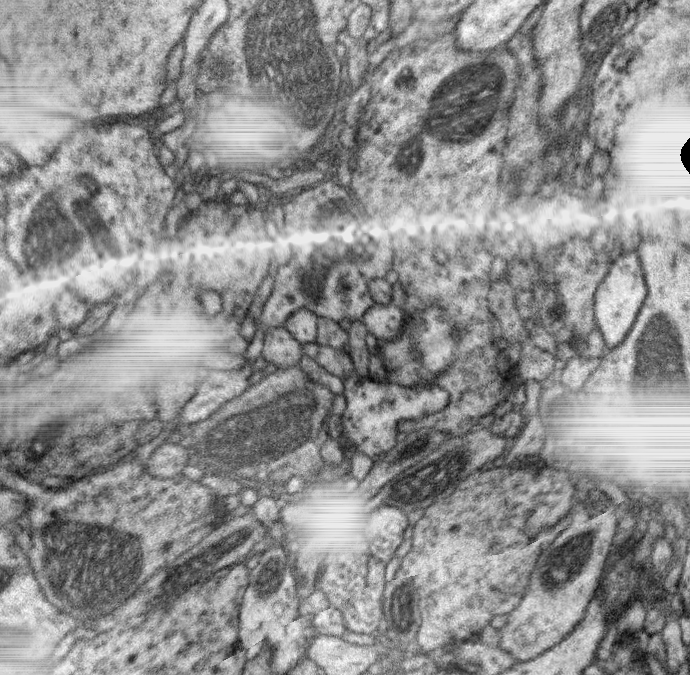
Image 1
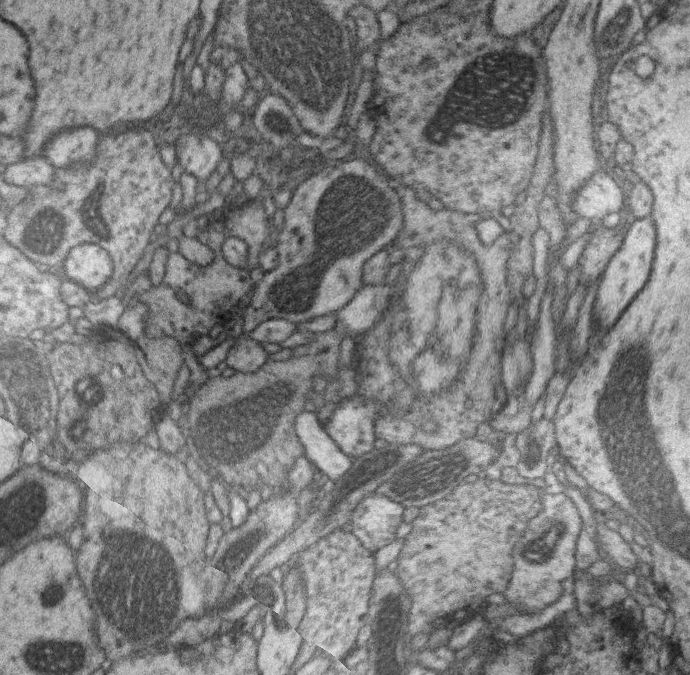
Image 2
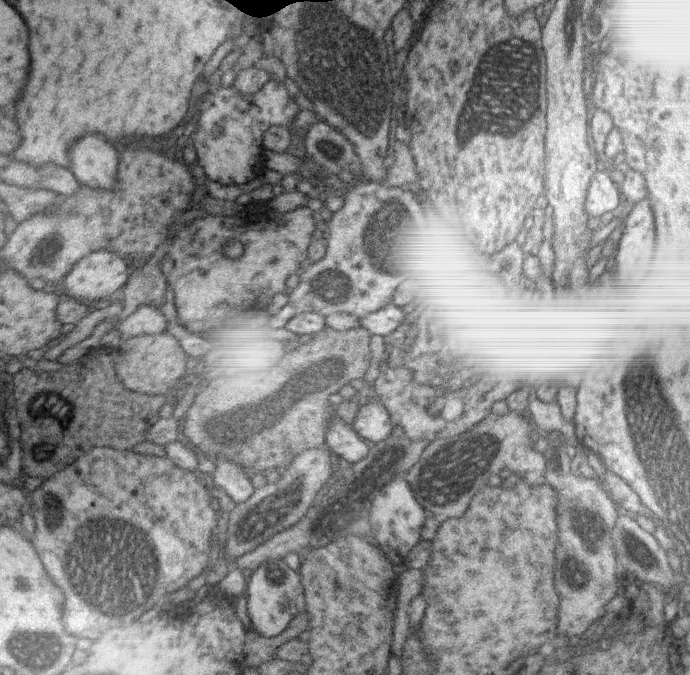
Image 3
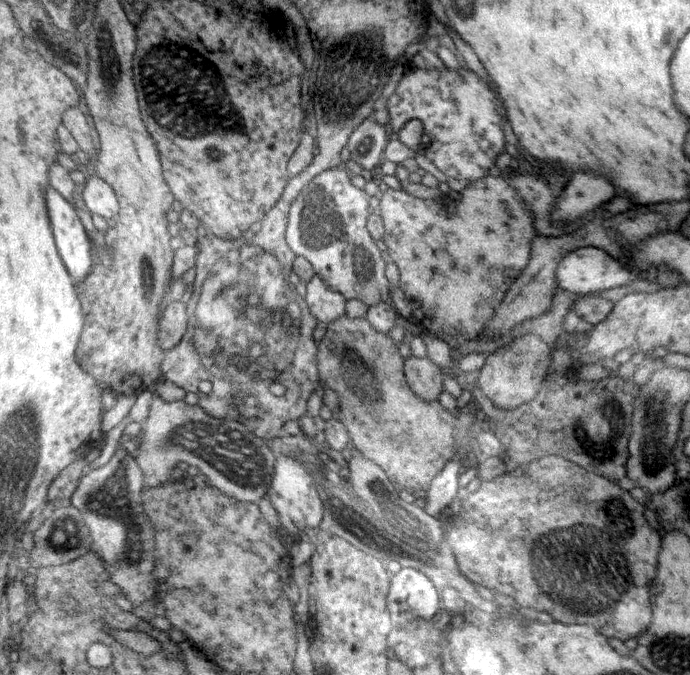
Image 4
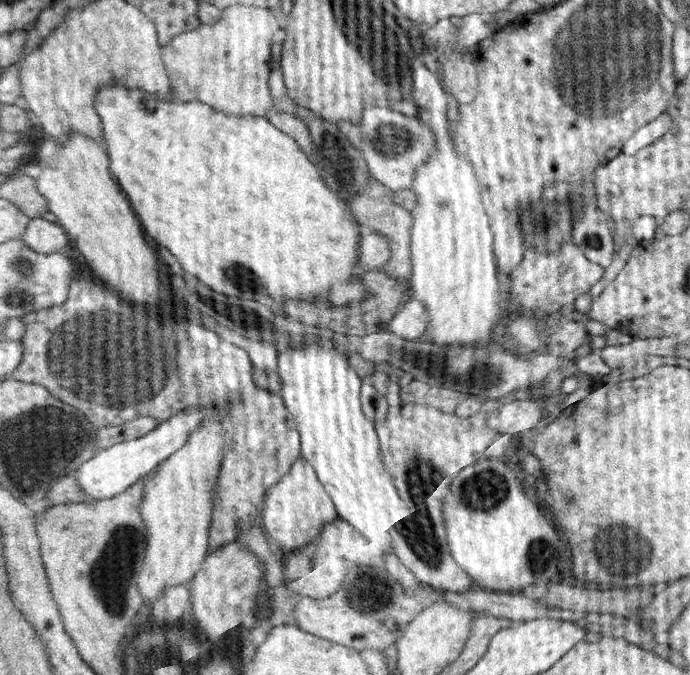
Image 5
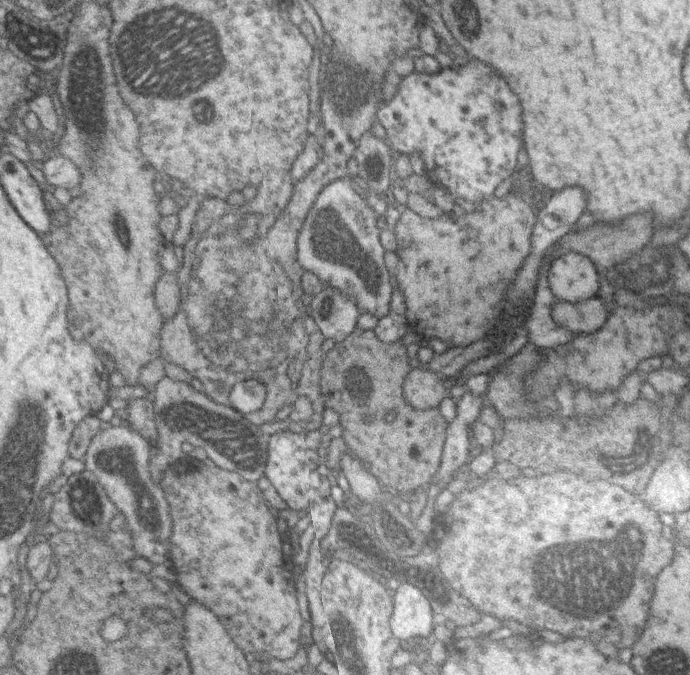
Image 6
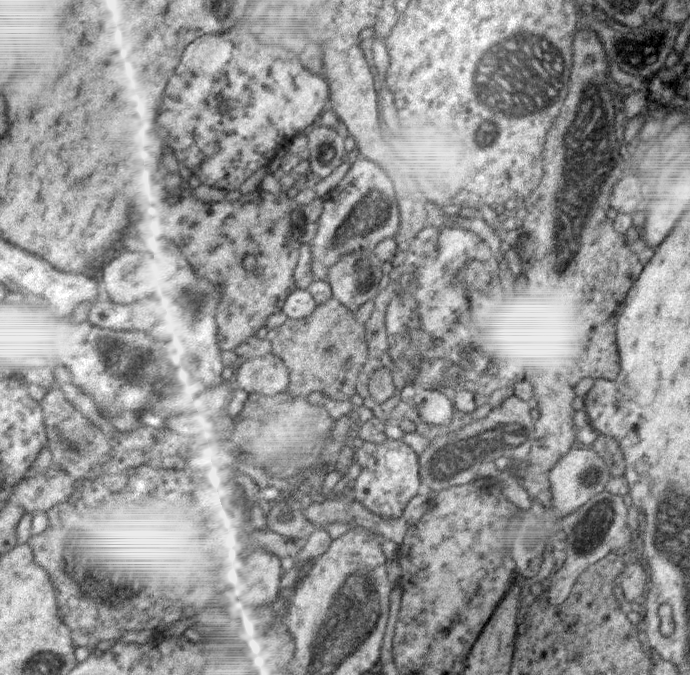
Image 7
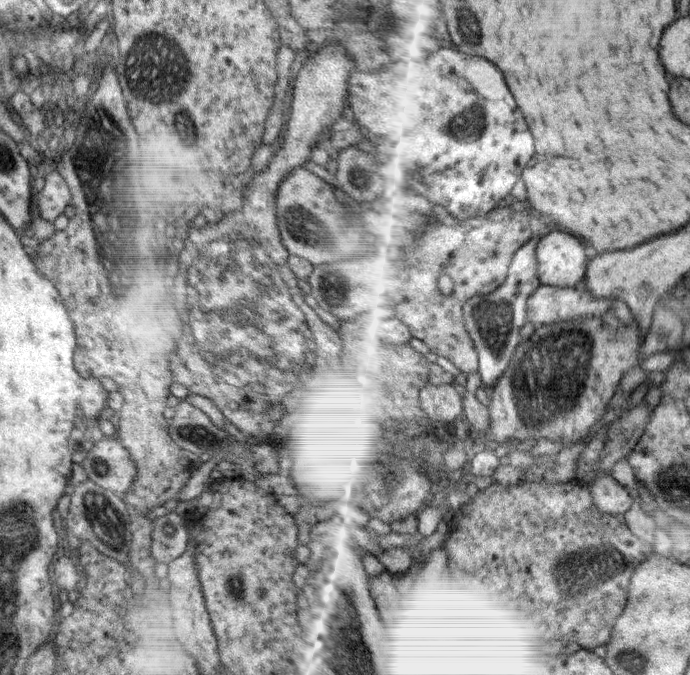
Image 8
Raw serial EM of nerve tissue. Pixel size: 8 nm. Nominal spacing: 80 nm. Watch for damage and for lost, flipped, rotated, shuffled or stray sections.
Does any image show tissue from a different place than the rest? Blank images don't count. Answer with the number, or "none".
5

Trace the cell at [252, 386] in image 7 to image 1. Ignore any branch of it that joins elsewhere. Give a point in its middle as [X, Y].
[281, 348]

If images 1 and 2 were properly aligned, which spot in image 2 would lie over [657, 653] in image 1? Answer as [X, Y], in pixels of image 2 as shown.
[641, 638]

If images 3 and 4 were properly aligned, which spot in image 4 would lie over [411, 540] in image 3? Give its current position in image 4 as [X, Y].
[284, 527]

